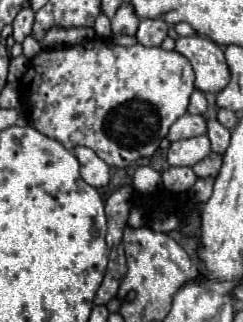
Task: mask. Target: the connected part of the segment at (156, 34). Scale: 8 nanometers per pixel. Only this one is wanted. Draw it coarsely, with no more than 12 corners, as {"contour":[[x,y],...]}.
{"contour":[[141,20],[137,40],[143,46],[161,46],[167,22]]}

